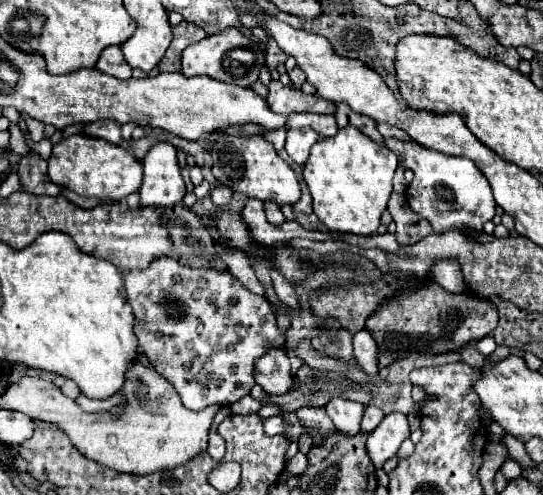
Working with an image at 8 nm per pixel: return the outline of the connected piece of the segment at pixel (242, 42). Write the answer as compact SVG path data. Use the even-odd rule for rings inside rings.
M225 29L221 33L209 35L203 41L187 47L181 55L181 73L185 77L197 77L197 75L207 75L211 79L223 81L223 83L233 83L239 87L251 87L251 83L255 83L255 79L259 77L259 69L263 65L263 51L257 47L255 53L255 43L251 45L251 39L247 39L239 29ZM237 49L245 49L253 53L253 61L251 63L241 63L235 59ZM225 59L225 65L223 65ZM243 69L243 71L241 71Z

